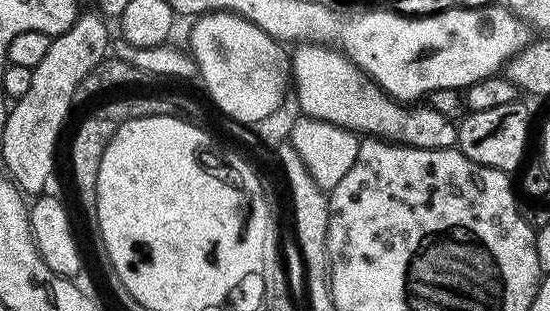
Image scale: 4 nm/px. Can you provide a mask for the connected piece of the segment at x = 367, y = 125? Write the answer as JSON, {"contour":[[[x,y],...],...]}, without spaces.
{"contour":[[[298,44],[295,49],[290,56],[292,92],[298,95],[303,117],[322,119],[357,134],[411,144],[413,148],[452,148],[457,145],[458,124],[455,121],[444,118],[444,114],[436,114],[436,110],[428,106],[407,107],[395,100],[337,48],[324,44]]]}

